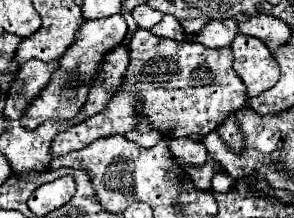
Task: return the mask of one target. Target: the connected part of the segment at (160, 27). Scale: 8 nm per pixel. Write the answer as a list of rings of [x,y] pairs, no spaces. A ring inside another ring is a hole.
[[[164,16],[160,20],[160,24],[156,24],[152,28],[152,32],[156,36],[164,36],[164,38],[172,38],[176,42],[194,42],[196,40],[196,34],[186,34],[184,28],[180,26],[180,22],[174,18],[174,16]]]

